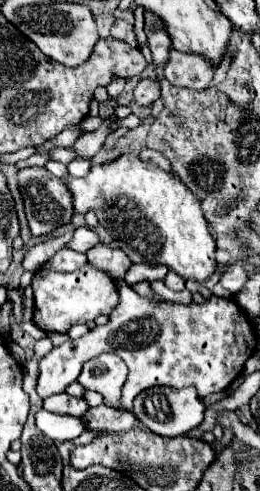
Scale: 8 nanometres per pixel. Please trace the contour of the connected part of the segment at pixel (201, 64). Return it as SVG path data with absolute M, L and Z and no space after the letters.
M170 50L170 58L164 68L164 78L174 86L184 88L208 88L212 76L214 76L216 64L208 62L204 56L194 52L178 52Z

